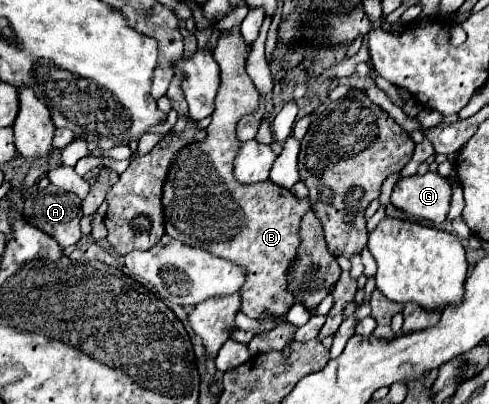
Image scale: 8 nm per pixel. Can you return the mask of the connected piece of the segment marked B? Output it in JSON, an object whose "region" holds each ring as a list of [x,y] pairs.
{"region":[[[239,26],[219,30],[213,58],[221,66],[221,86],[215,98],[211,124],[205,128],[205,140],[183,146],[171,162],[163,184],[163,214],[165,234],[187,244],[203,248],[219,258],[245,268],[245,284],[239,290],[241,312],[249,318],[259,318],[261,312],[287,314],[293,306],[293,296],[287,292],[285,272],[295,258],[299,246],[301,216],[311,210],[309,200],[297,200],[287,188],[271,180],[257,184],[241,184],[233,176],[235,154],[241,142],[235,136],[235,124],[243,114],[257,110],[259,94],[245,70],[249,44],[243,40]]]}

